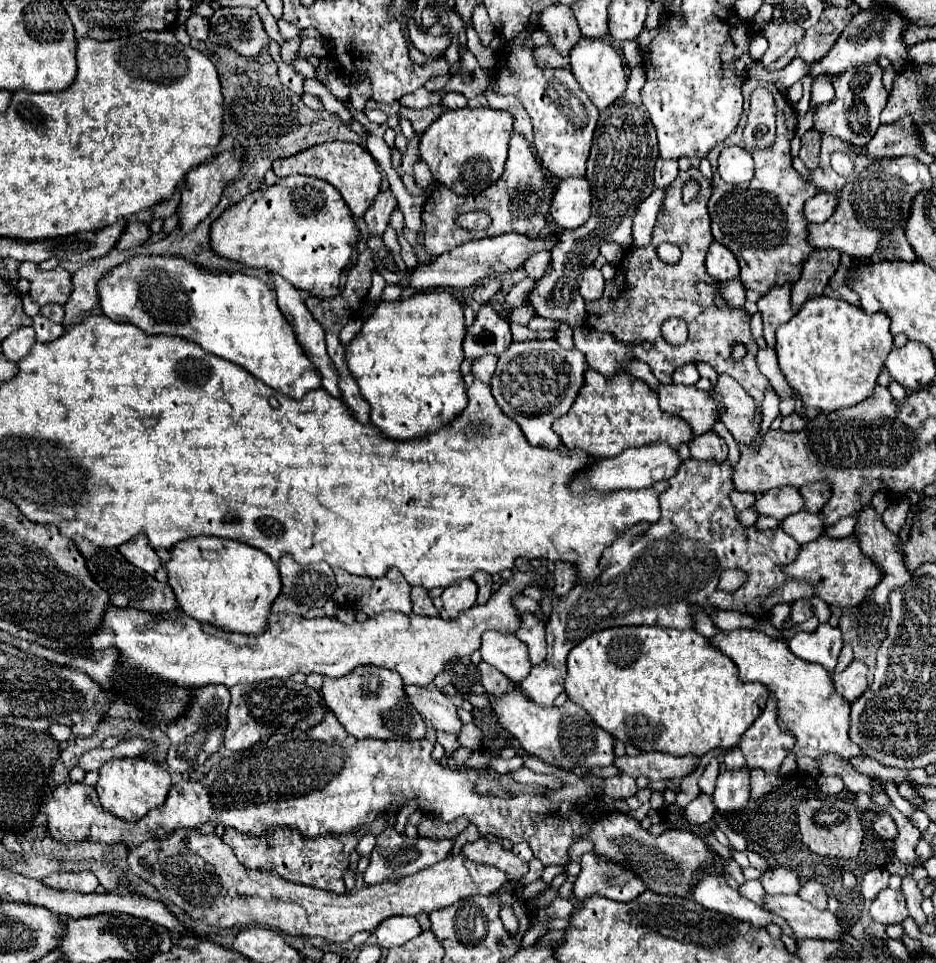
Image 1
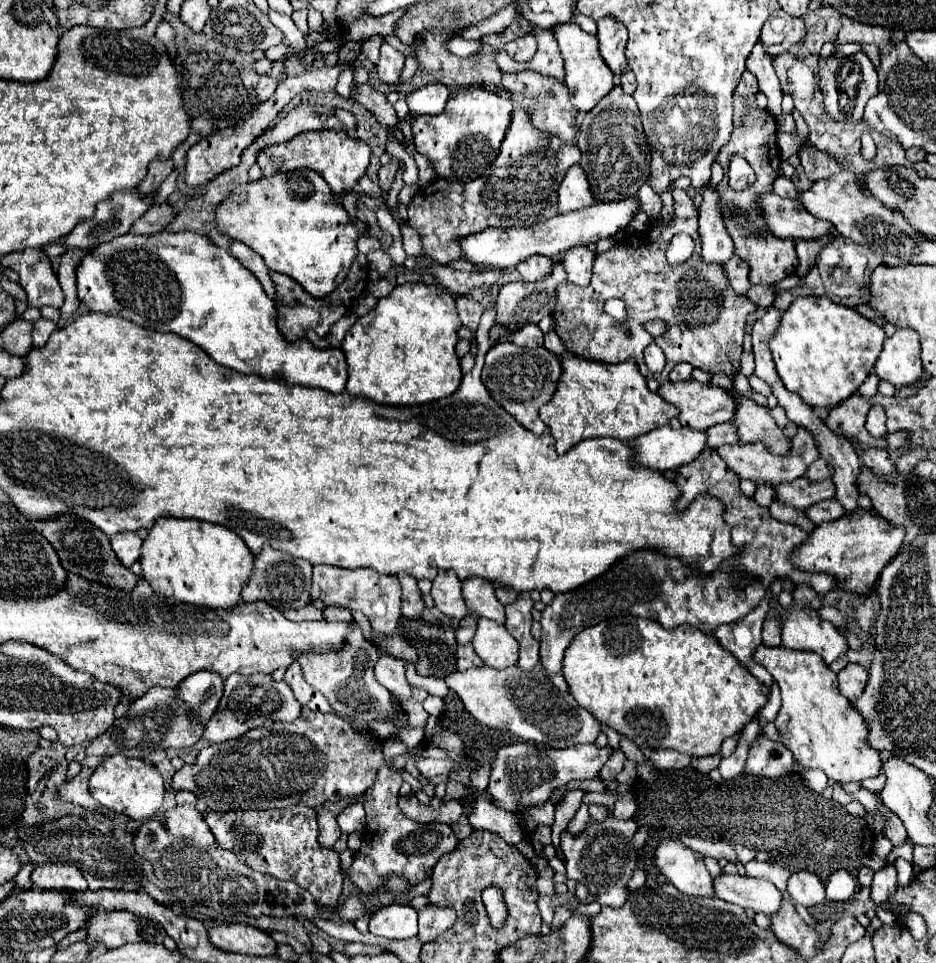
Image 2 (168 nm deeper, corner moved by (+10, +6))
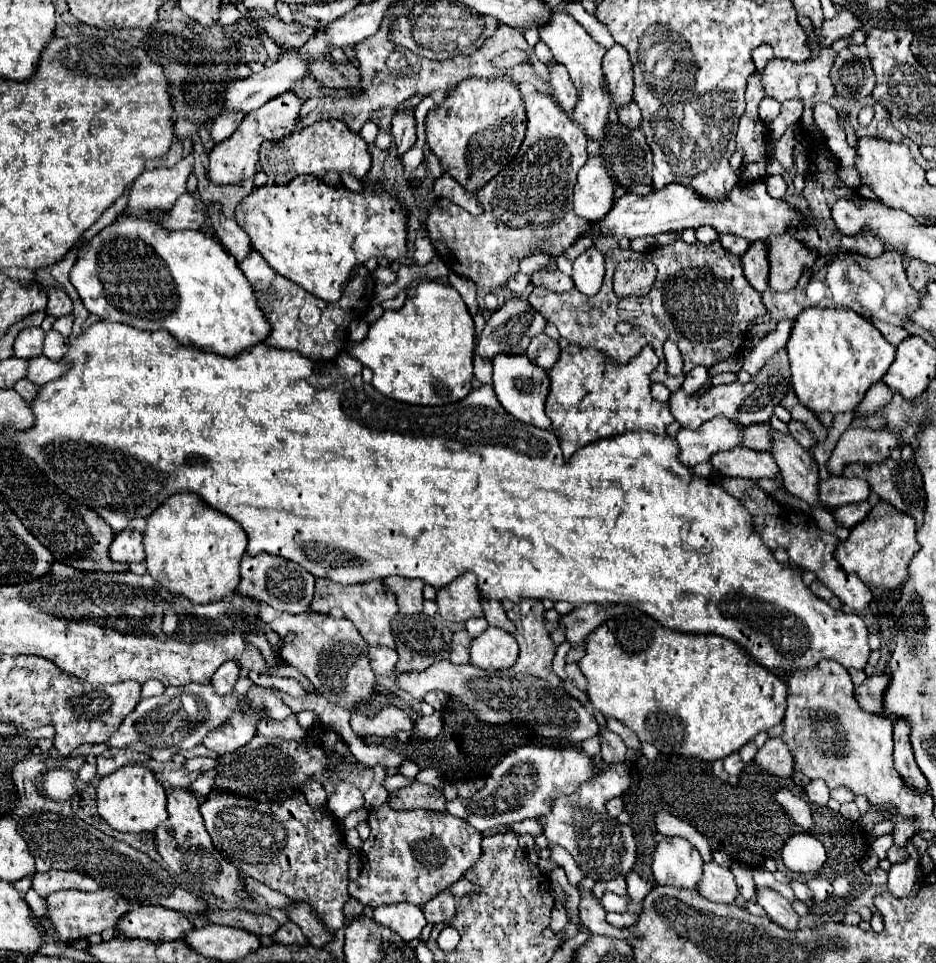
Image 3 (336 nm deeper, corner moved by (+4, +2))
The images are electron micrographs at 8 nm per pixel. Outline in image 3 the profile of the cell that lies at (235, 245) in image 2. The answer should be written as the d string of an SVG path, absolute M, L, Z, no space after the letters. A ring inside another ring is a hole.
M212 205L210 215L212 215L212 227L216 229L220 243L226 249L230 249L230 253L236 257L236 261L244 261L252 251L252 243L250 243L248 233L244 233L244 229L234 219L222 217L220 205Z

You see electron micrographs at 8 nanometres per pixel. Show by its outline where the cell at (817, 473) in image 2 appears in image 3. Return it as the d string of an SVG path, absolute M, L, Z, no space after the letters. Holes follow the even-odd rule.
M850 427L838 439L826 463L826 469L830 475L842 475L846 465L880 463L888 459L896 447L898 447L896 437L890 435L886 429L872 431L862 427Z

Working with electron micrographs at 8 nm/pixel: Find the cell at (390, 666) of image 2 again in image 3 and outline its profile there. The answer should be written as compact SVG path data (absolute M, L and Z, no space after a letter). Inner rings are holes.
M370 647L370 665L374 673L384 675L384 677L394 677L396 663L398 663L398 653L394 649Z

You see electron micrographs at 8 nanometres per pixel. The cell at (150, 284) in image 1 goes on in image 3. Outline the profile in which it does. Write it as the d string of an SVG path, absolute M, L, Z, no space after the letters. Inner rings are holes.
M118 219L114 221L112 225L104 227L92 241L88 243L82 243L80 245L80 251L78 251L78 261L76 265L72 267L70 271L70 281L72 285L78 289L86 309L94 315L98 315L100 319L110 319L110 321L118 321L118 323L126 323L126 325L132 325L132 327L138 327L138 329L144 329L144 331L158 331L158 329L164 329L168 331L170 335L176 337L178 343L186 345L186 347L196 347L196 349L202 349L202 351L210 351L210 353L218 353L222 357L236 357L240 355L242 351L262 343L264 339L270 337L272 333L272 327L268 325L266 317L264 317L264 311L256 305L256 295L254 295L254 289L250 285L250 281L244 277L242 269L238 267L238 263L234 261L234 257L230 253L226 253L224 245L216 239L216 237L206 237L204 231L174 231L174 233L168 233L164 231L156 221L138 221L138 219Z

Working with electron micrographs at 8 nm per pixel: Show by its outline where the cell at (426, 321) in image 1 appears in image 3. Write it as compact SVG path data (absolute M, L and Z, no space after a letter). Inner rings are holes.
M424 281L416 287L410 287L402 309L384 311L384 315L370 325L366 339L348 347L348 355L358 359L364 367L372 369L372 385L384 397L414 405L446 405L460 401L472 389L470 381L474 357L474 321L466 303L454 287L436 281Z

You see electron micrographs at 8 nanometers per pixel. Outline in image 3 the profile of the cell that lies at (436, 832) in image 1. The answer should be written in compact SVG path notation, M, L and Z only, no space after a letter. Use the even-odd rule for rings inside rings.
M418 781L398 791L392 791L388 797L388 803L392 809L398 809L398 811L410 811L410 809L426 809L426 811L436 811L436 813L446 811L442 791L430 785L422 785Z

